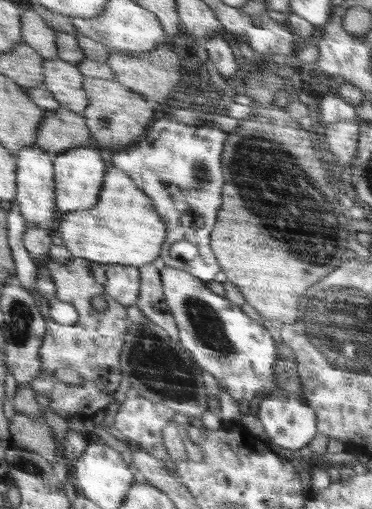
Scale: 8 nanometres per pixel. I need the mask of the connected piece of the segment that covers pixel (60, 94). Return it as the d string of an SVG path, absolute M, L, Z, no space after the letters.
M46 59L44 65L44 83L48 91L64 108L82 114L88 107L88 96L83 83L86 78L74 64L60 59Z

